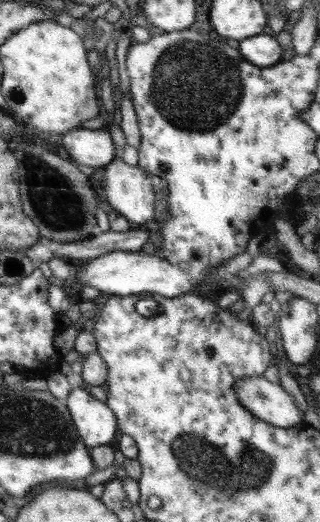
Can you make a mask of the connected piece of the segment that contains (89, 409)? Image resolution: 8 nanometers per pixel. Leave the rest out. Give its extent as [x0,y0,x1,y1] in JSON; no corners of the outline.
[66,389,118,449]

